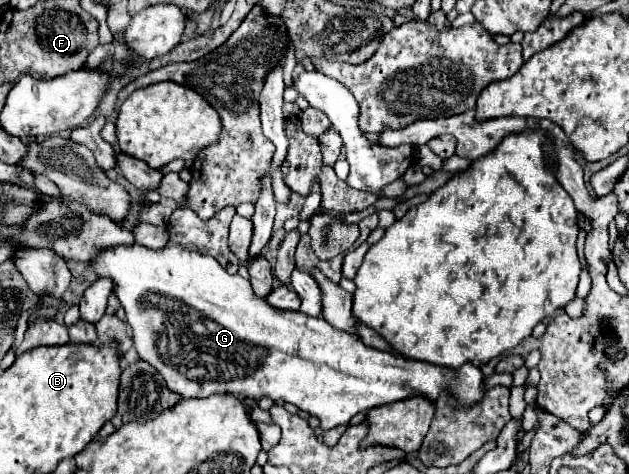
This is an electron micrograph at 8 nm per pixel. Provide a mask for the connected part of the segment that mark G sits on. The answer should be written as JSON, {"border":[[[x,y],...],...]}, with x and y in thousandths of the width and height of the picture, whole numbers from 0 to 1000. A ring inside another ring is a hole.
{"border":[[[219,513],[191,517],[162,525],[149,546],[143,546],[143,563],[156,584],[175,584],[181,593],[181,622],[200,656],[200,677],[210,690],[210,719],[219,749],[254,783],[270,825],[289,833],[293,842],[331,838],[340,829],[372,829],[394,842],[429,833],[436,846],[448,842],[467,850],[477,867],[506,880],[512,905],[528,905],[553,897],[553,884],[566,871],[649,838],[671,833],[693,850],[706,829],[706,783],[712,800],[709,833],[715,859],[750,859],[763,850],[773,829],[766,783],[747,766],[728,778],[706,778],[677,762],[655,762],[582,732],[566,707],[531,694],[512,669],[432,648],[423,631],[401,614],[394,589],[366,580],[340,542],[315,530],[277,517],[264,517],[251,530]],[[404,736],[423,736],[420,757],[407,774]]]}

